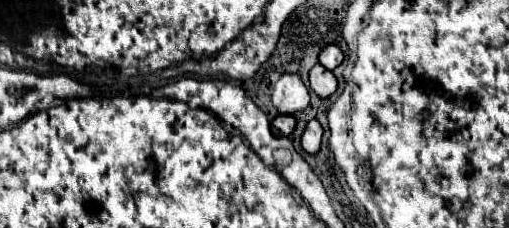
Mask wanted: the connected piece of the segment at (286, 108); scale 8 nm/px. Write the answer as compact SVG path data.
M283 75L273 89L273 105L281 115L295 115L309 105L309 89L303 85L299 75Z

